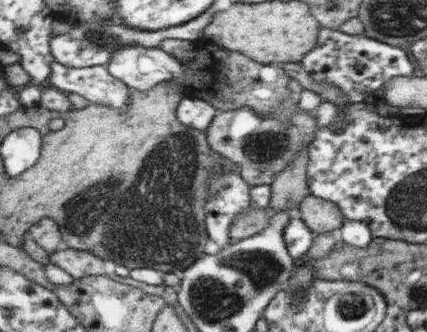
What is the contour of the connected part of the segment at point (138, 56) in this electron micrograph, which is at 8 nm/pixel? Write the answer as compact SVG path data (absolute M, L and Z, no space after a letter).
M125 45L113 51L108 63L109 73L129 88L147 91L162 81L185 77L183 63L161 48L145 49Z

